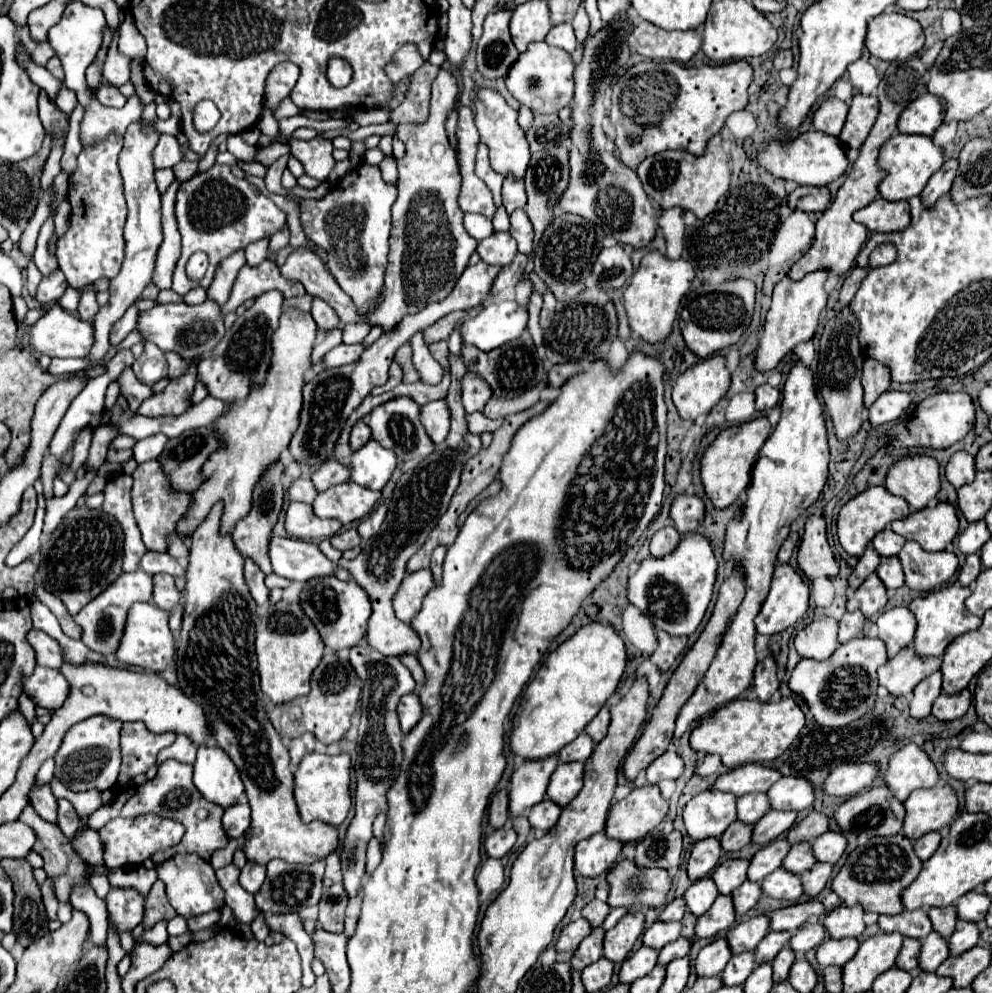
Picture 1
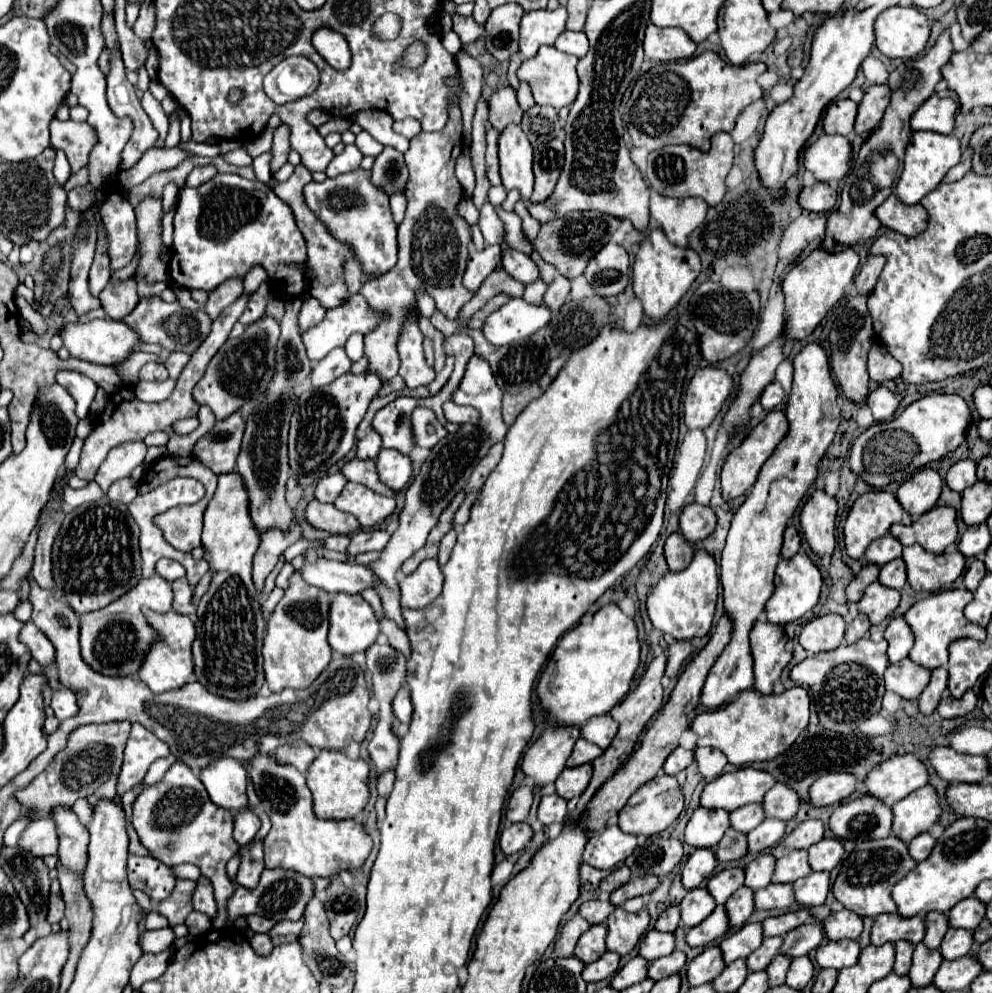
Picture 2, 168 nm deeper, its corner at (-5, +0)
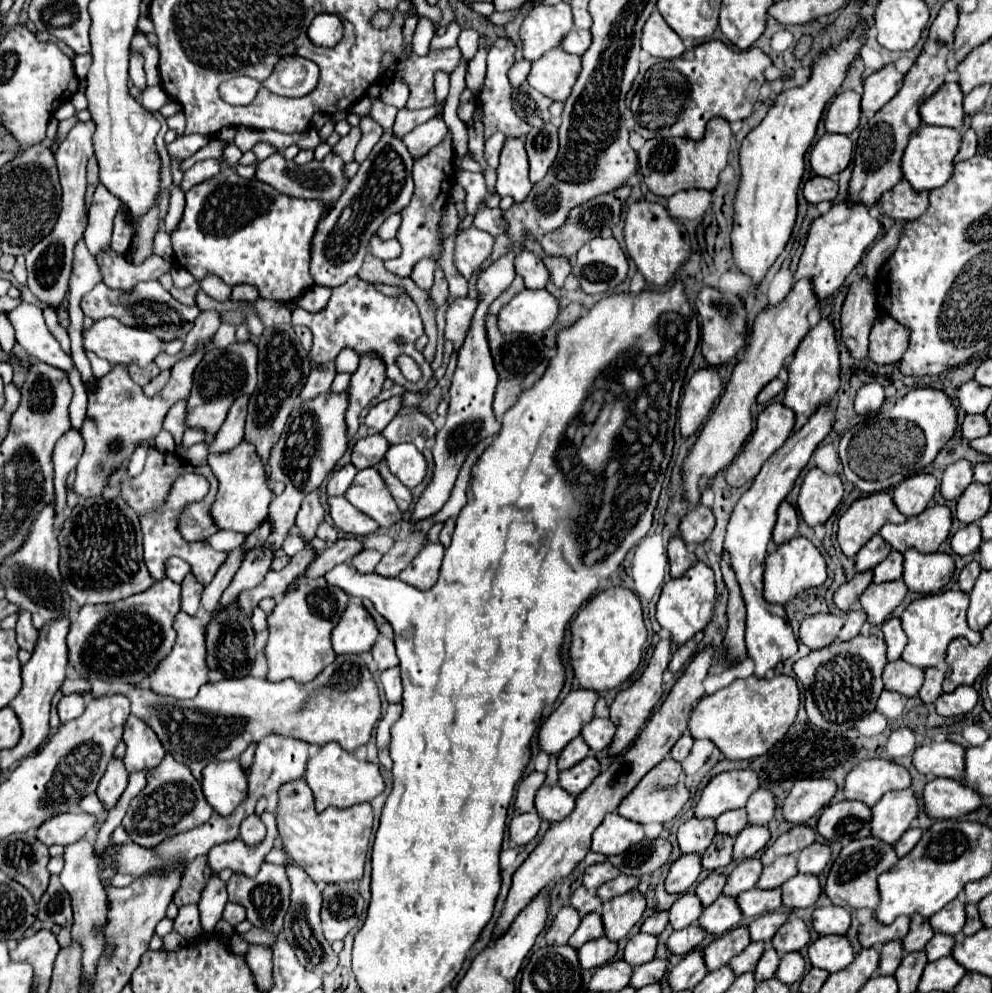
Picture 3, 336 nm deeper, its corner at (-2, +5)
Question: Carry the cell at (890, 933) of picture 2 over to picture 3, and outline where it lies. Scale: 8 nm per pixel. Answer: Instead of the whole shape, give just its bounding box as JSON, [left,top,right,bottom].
[859,916,909,948]

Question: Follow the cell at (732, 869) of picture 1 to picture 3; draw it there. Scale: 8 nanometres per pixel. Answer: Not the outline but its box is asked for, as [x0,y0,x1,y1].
[697,872,727,906]

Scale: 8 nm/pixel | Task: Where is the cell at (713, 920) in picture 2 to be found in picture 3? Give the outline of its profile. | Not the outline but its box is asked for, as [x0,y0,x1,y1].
[665,924,705,956]

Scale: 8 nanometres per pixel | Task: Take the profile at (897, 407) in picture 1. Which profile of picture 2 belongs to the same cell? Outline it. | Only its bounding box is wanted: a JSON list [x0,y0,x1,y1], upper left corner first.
[850,387,972,487]

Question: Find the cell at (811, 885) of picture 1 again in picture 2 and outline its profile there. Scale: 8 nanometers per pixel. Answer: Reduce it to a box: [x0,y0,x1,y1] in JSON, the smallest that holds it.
[794,873,830,907]

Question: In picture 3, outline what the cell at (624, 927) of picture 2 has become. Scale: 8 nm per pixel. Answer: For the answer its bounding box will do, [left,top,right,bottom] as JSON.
[601,890,645,942]

